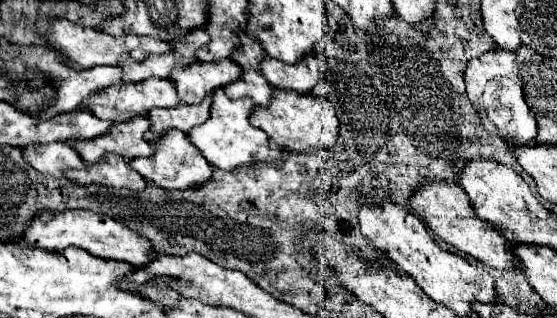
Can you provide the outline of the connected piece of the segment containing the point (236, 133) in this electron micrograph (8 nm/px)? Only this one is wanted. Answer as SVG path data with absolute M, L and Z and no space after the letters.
M215 90L211 118L189 132L191 142L201 150L201 154L209 164L225 172L233 172L237 168L253 166L255 162L273 162L283 156L283 150L277 146L271 146L267 134L249 122L253 108L255 108L255 102L251 102L251 98L241 98L239 102L231 102L223 90Z

